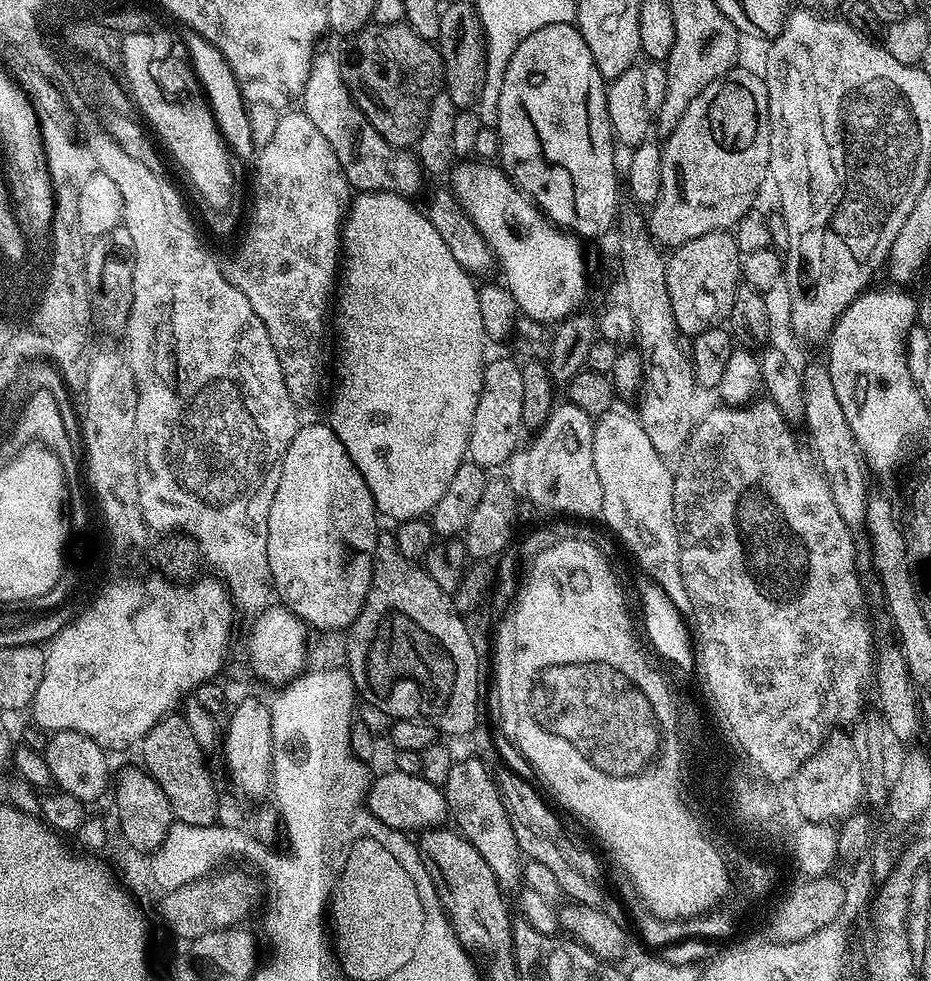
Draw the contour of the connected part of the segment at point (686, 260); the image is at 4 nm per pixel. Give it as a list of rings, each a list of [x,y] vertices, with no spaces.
[[[731,231],[702,234],[702,238],[694,238],[675,249],[666,263],[670,306],[674,306],[674,322],[681,337],[697,336],[723,325],[731,317],[734,294],[742,283],[742,253]]]

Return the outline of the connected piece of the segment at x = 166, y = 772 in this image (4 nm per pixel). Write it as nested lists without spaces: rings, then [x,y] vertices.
[[[183,715],[163,716],[140,741],[138,751],[144,755],[143,767],[152,775],[154,782],[162,786],[162,794],[166,794],[166,802],[170,802],[170,810],[179,823],[195,828],[211,828],[217,823],[220,800],[216,797],[216,788],[204,761],[207,760],[206,753],[198,746]]]

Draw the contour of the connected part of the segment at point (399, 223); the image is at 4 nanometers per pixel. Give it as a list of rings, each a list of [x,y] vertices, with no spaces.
[[[366,192],[357,195],[351,201],[348,209],[348,215],[345,219],[342,229],[342,271],[338,276],[338,291],[334,296],[334,316],[336,312],[336,332],[340,335],[340,365],[336,368],[336,376],[340,381],[336,384],[336,393],[332,396],[332,413],[326,416],[327,423],[332,425],[334,434],[338,434],[338,442],[342,442],[342,446],[346,446],[346,454],[350,454],[350,462],[354,462],[354,466],[358,470],[358,474],[362,474],[362,478],[366,482],[366,486],[370,490],[370,494],[376,503],[377,513],[381,517],[389,516],[392,522],[401,520],[419,520],[427,517],[432,511],[432,507],[438,502],[438,498],[442,498],[442,494],[446,494],[446,486],[450,486],[450,478],[454,478],[454,473],[458,470],[460,464],[465,463],[468,455],[468,439],[470,438],[470,430],[474,422],[474,410],[478,406],[478,398],[482,390],[482,378],[484,377],[484,365],[486,363],[486,355],[484,356],[484,344],[486,345],[486,337],[484,335],[484,323],[482,322],[482,314],[480,313],[480,293],[478,284],[473,277],[466,274],[466,270],[462,270],[462,266],[458,266],[458,262],[454,262],[454,257],[450,255],[450,249],[447,248],[446,242],[442,242],[442,237],[438,235],[438,230],[434,230],[434,226],[427,218],[423,211],[420,212],[415,208],[413,201],[407,196],[399,196],[393,192]]]

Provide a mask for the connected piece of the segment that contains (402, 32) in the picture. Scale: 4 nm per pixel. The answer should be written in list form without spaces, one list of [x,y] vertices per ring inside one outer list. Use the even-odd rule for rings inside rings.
[[[369,24],[362,31],[354,33],[343,41],[344,53],[339,53],[342,82],[346,82],[352,100],[360,107],[362,114],[396,148],[411,149],[420,139],[424,123],[428,117],[434,98],[444,88],[444,59],[440,57],[440,49],[426,38],[418,38],[409,24],[394,26],[378,26]]]

